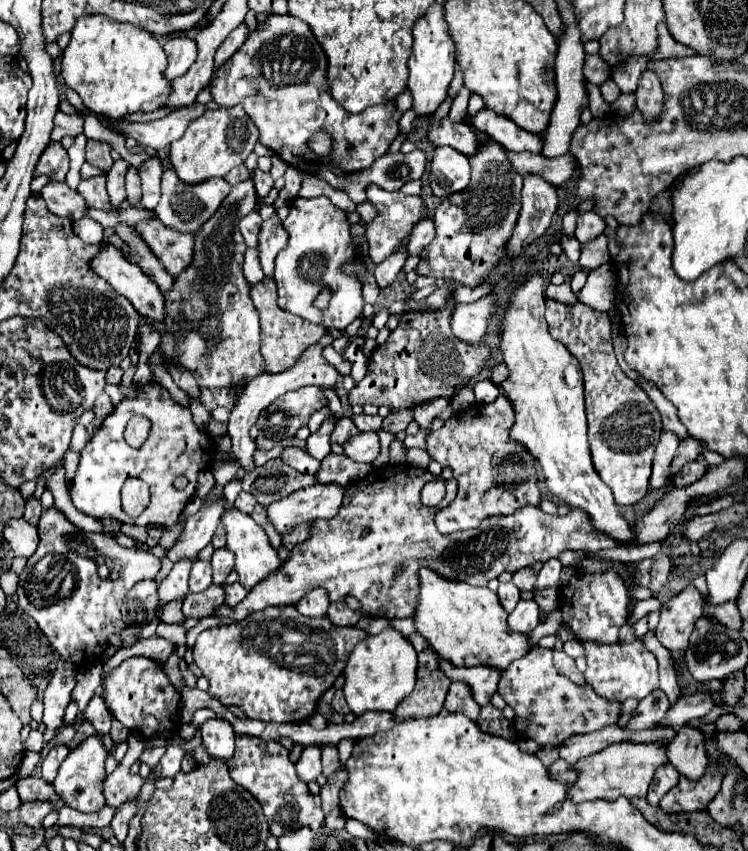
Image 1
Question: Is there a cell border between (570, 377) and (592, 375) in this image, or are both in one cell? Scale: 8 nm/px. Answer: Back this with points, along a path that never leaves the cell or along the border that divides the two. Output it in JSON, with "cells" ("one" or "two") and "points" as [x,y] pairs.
{"cells":"two","points":[[548,328],[551,337],[563,343],[573,354],[573,357],[577,359],[580,368],[582,368],[588,431]]}

